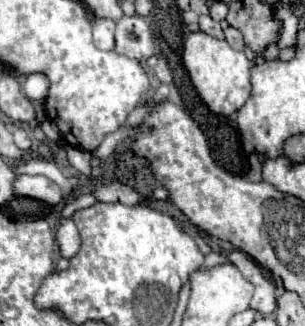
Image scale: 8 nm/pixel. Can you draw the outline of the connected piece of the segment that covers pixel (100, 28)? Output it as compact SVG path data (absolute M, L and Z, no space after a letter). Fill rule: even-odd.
M112 20L94 22L94 44L100 50L114 50L114 22Z

